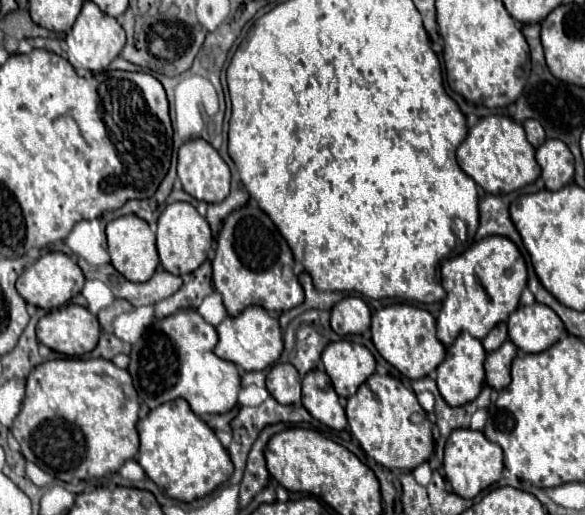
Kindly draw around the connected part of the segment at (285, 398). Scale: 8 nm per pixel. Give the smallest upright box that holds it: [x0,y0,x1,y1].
[267,363,301,405]

